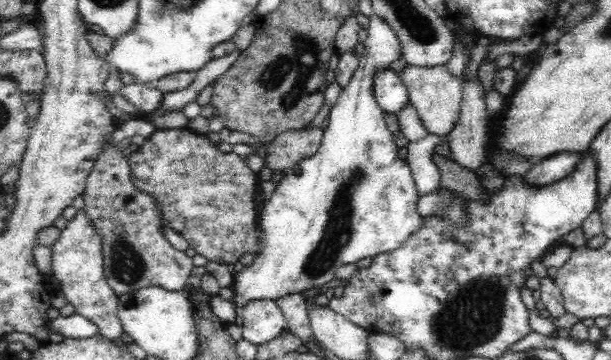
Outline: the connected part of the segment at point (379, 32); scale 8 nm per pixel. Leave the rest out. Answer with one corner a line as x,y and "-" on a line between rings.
370,17
369,37
364,43
365,54
361,56
357,71
349,85
342,90
338,102
333,106
322,136
318,151
311,157
301,160
293,168
286,169
284,178
276,184
275,194
265,202
261,210
261,252
253,266
245,268
241,274
234,275
231,290
236,312
240,313
249,302
261,300
277,301
290,294
301,293
309,288
318,288
332,281
339,266
355,264
361,258
371,258
384,252
399,248
415,231
423,226
422,216
417,214
417,193
414,182
403,182
403,172
410,172
407,166
391,166
399,156
393,133
383,120
383,110
374,96
374,76
384,67
390,67
393,60
402,57
400,42
396,33
382,17

